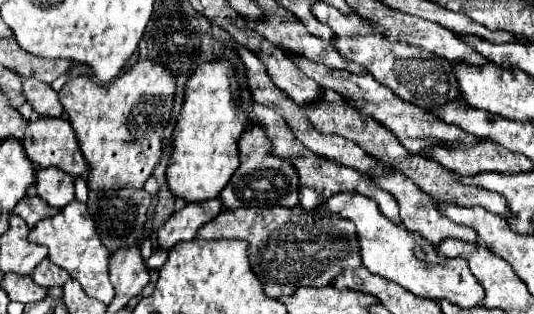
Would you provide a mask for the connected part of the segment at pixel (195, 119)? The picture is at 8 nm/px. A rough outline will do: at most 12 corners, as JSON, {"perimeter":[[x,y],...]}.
{"perimeter":[[228,61],[186,81],[168,187],[216,199],[248,121]]}

